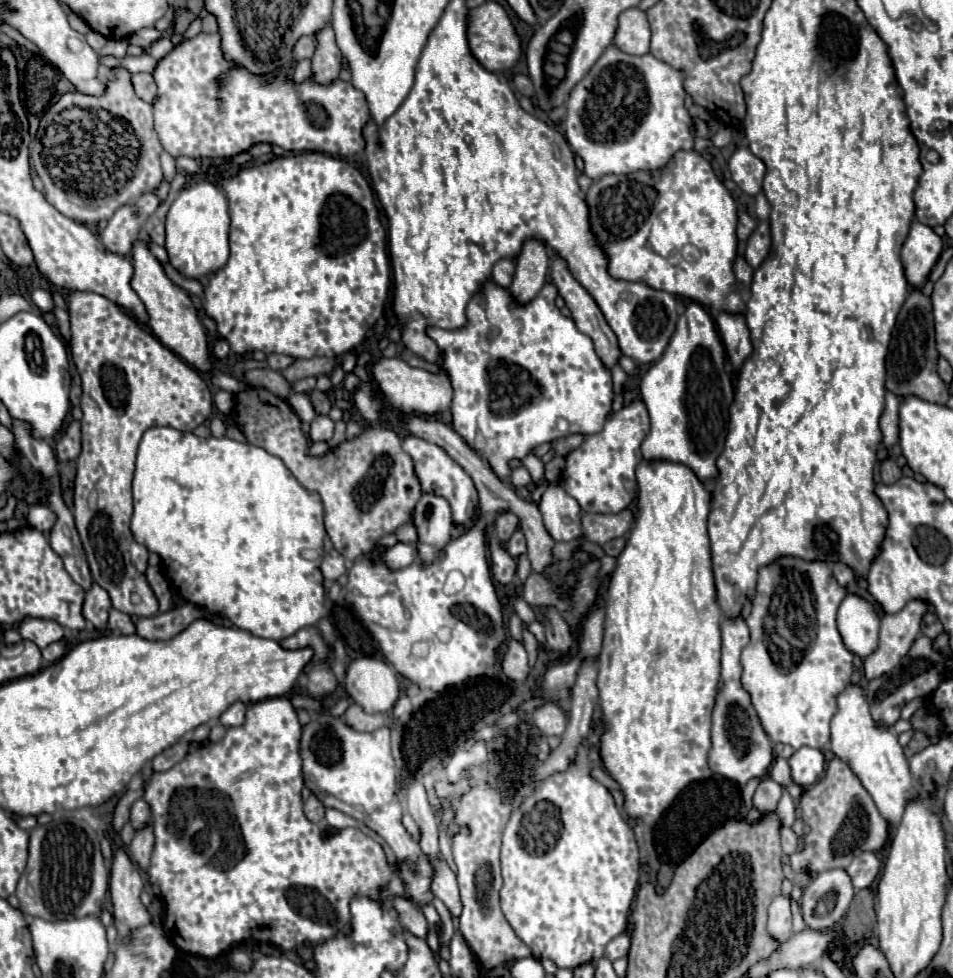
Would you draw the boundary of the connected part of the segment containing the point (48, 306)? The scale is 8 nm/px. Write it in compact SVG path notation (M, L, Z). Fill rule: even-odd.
M36 289L31 294L31 299L34 305L36 305L42 312L52 312L54 309L54 301L49 291L44 289Z

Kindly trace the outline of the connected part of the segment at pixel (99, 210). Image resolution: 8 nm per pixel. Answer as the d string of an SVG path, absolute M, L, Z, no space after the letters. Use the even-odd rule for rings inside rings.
M115 67L111 69L111 75L113 79L105 79L105 93L99 97L83 95L79 91L63 93L61 99L41 117L35 145L29 153L39 179L45 183L45 199L65 217L85 225L109 219L121 205L141 197L143 193L153 193L163 181L163 171L159 165L159 153L163 147L153 129L153 105L135 95L131 73L127 69ZM107 111L111 117L121 121L121 125L115 125L117 129L107 125Z

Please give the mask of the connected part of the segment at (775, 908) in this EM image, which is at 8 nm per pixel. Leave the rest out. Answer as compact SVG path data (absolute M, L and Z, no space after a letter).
M777 895L777 897L771 901L767 931L769 931L769 935L771 935L775 941L779 941L779 943L785 943L785 941L793 935L793 931L791 931L791 907L789 907L789 897Z

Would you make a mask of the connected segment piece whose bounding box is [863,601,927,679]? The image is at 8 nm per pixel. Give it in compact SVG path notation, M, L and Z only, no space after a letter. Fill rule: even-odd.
M911 601L903 607L903 611L881 617L879 649L863 663L867 679L885 675L899 663L899 659L903 659L903 655L907 655L915 635L919 635L921 617L925 611L927 605L923 601Z

